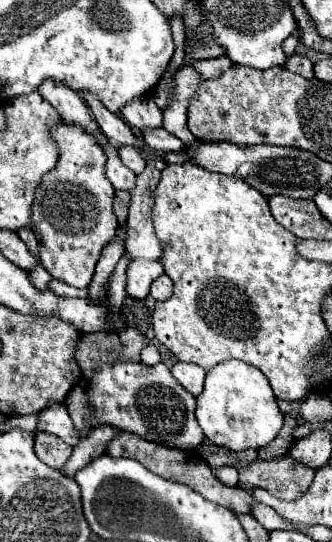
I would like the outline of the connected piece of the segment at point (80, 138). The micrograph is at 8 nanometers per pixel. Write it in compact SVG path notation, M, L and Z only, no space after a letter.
M66 123L54 127L52 135L58 143L60 159L56 163L56 169L44 175L40 187L36 189L36 199L32 205L32 229L40 241L40 265L58 281L64 281L72 287L88 287L102 249L112 243L112 239L116 239L118 221L112 211L114 187L104 175L104 153L92 135L86 135L86 131L80 131L80 127Z

